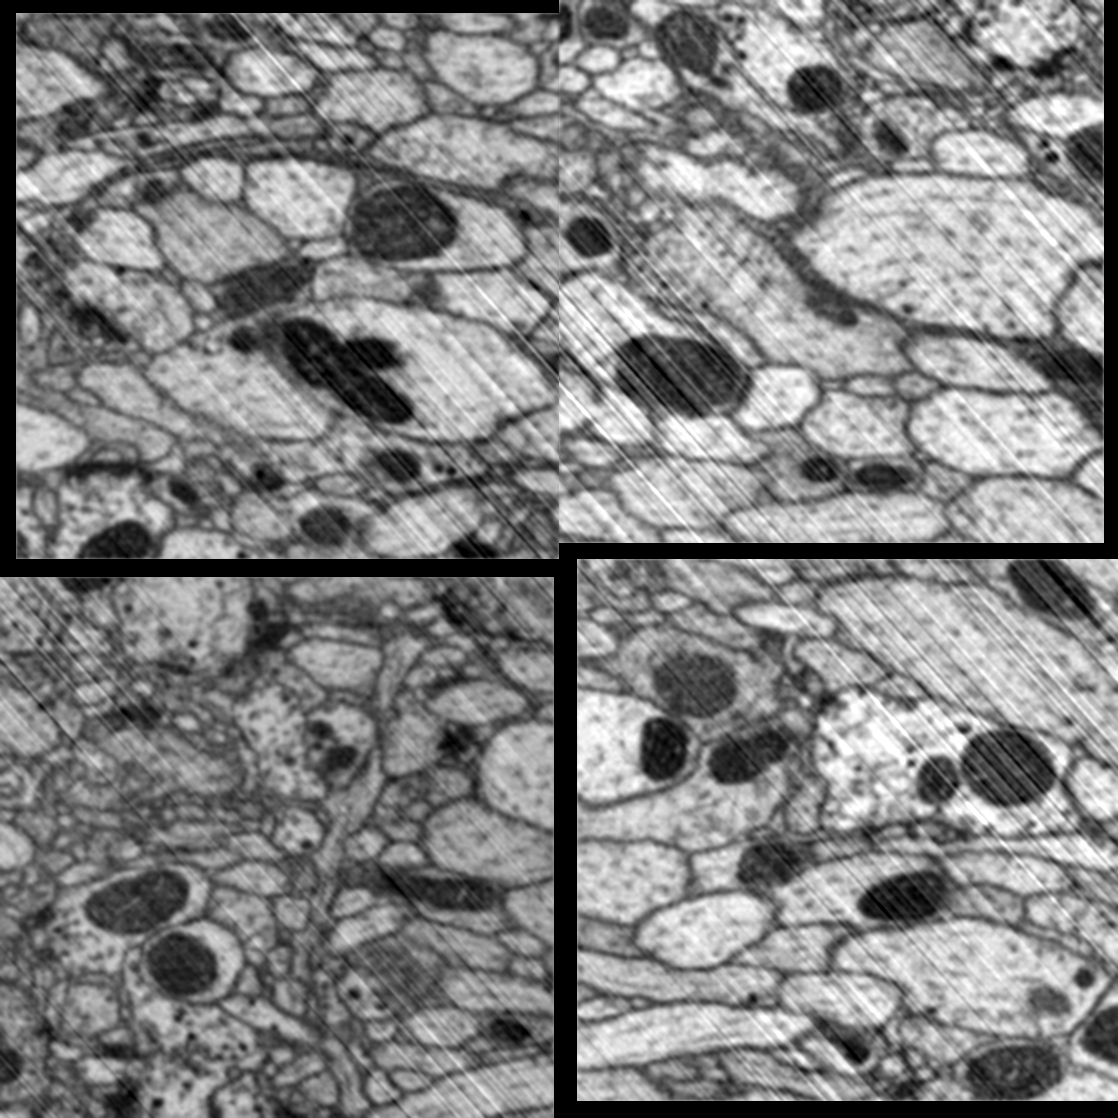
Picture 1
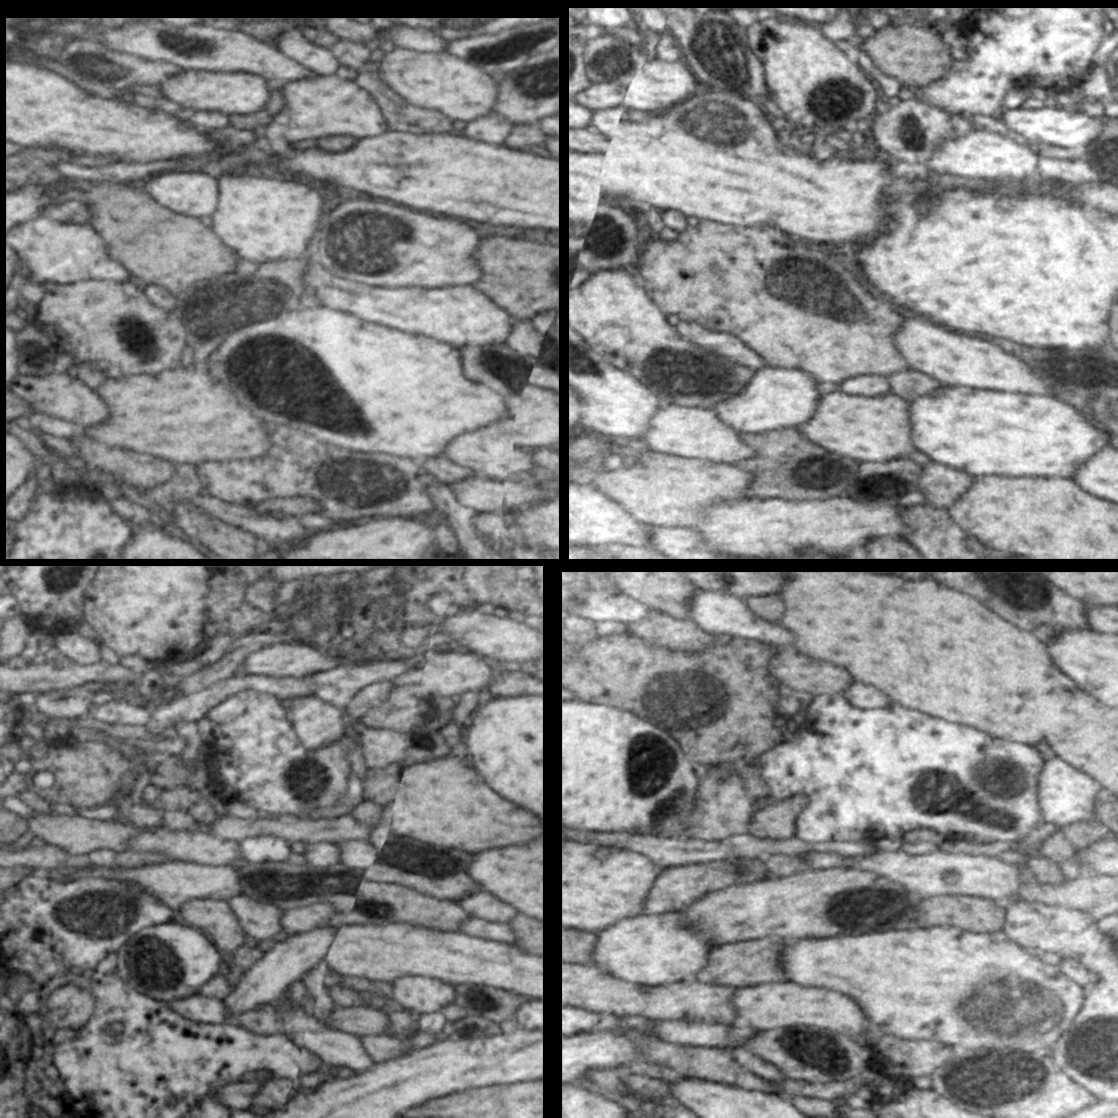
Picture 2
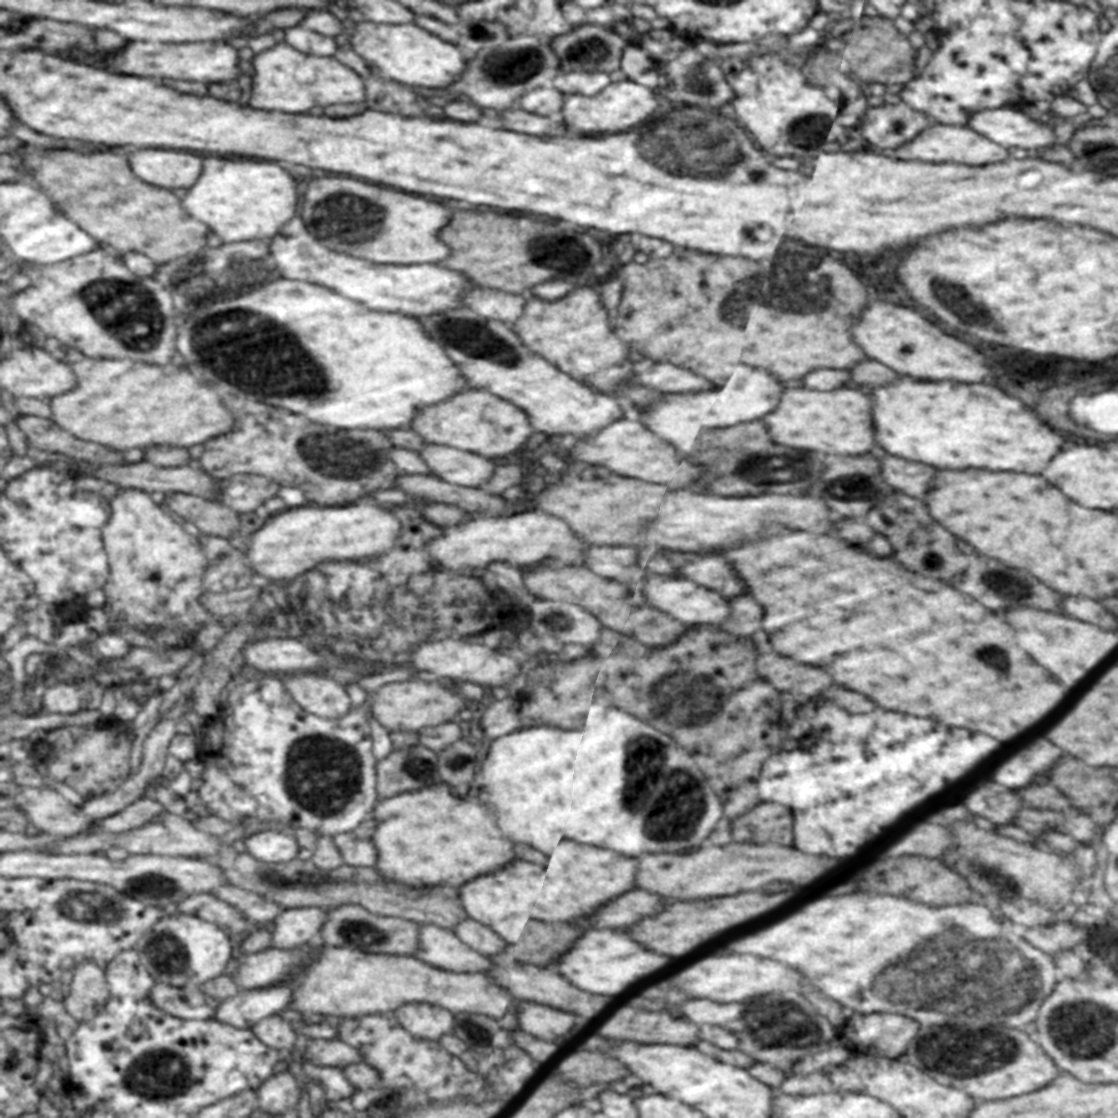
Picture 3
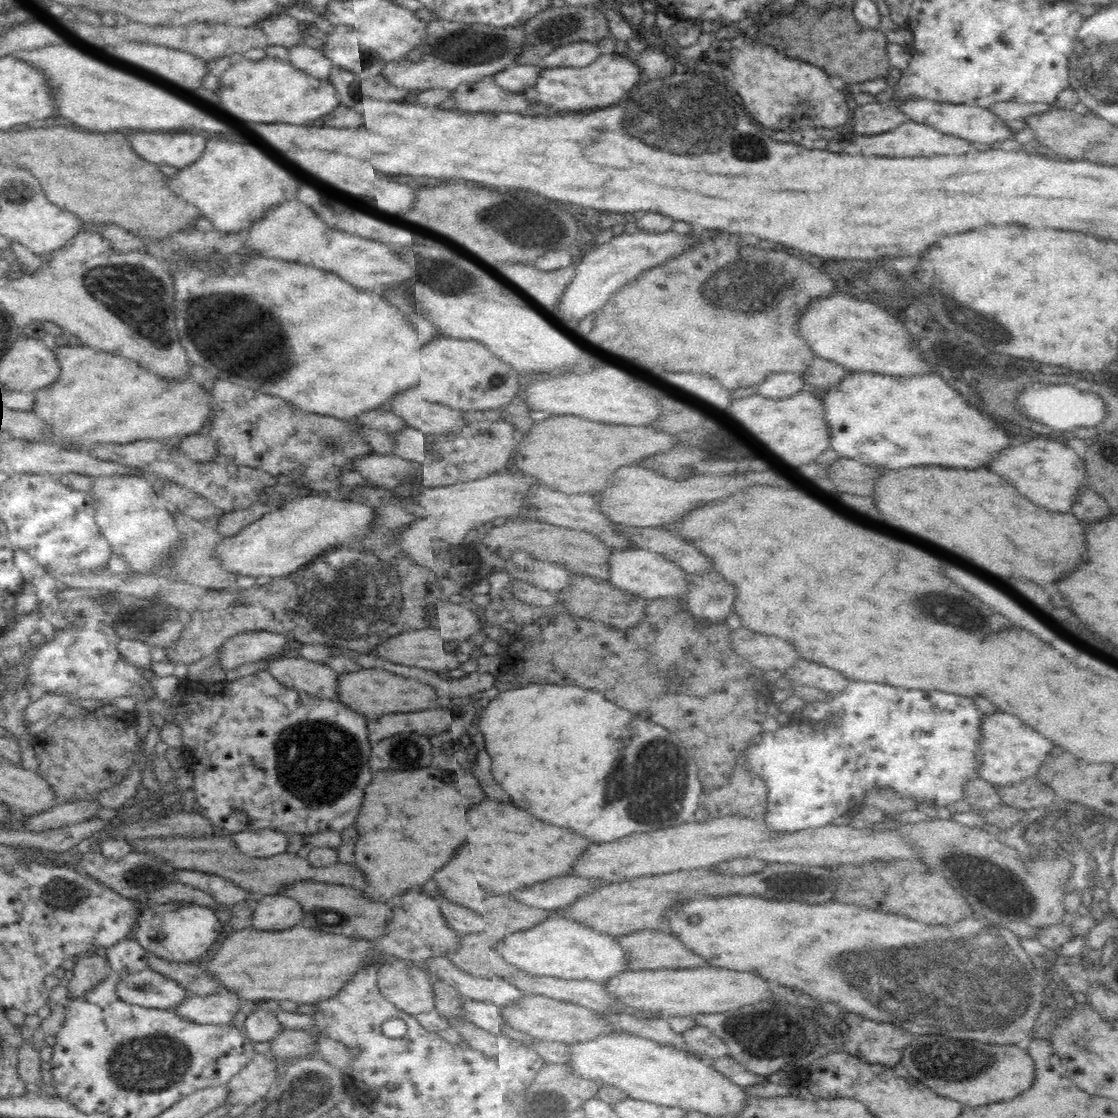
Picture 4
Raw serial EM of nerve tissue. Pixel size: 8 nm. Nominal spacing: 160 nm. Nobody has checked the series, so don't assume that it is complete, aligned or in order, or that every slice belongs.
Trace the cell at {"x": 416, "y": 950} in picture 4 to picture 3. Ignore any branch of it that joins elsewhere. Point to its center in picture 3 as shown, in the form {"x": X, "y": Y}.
{"x": 442, "y": 948}

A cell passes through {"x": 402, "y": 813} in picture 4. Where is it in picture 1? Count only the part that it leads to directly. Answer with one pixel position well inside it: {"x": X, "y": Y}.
{"x": 739, "y": 782}

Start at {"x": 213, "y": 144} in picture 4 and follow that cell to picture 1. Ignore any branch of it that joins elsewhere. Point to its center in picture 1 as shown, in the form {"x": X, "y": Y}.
{"x": 310, "y": 199}

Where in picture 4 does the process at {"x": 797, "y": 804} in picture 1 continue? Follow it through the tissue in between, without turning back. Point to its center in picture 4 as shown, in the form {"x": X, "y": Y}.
{"x": 747, "y": 796}

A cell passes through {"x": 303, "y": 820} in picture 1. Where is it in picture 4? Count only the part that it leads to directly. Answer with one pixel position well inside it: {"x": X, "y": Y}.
{"x": 271, "y": 842}

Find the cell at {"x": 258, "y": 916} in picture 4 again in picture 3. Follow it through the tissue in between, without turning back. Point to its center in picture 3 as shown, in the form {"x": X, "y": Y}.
{"x": 296, "y": 927}

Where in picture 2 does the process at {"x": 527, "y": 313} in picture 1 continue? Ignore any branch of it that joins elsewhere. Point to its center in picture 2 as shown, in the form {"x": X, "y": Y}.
{"x": 463, "y": 317}

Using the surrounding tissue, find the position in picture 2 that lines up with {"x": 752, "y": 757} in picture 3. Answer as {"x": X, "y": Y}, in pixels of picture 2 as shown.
{"x": 746, "y": 753}

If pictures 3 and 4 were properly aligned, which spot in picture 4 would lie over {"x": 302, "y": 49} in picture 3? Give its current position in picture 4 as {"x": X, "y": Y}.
{"x": 299, "y": 66}

